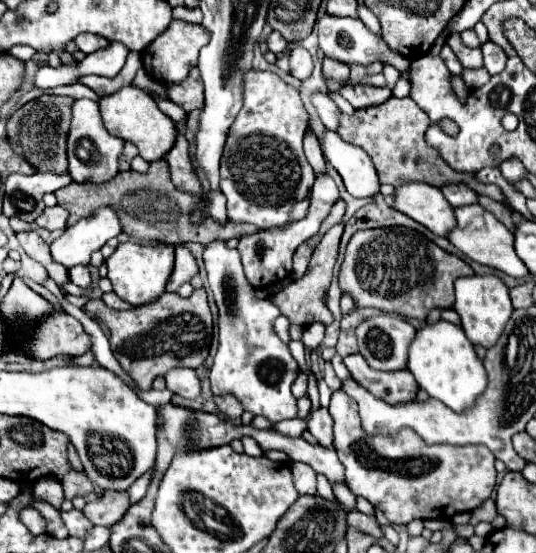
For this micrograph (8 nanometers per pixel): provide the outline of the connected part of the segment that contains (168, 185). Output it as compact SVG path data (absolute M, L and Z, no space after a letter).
M165 160L153 162L145 174L129 170L129 172L119 172L115 178L103 184L73 182L71 186L57 190L55 196L57 196L59 206L63 206L69 212L69 224L89 216L101 206L111 206L117 210L125 234L139 240L157 240L157 242L167 242L173 246L199 242L205 246L217 240L219 236L247 236L247 234L257 232L257 228L253 228L251 224L237 224L237 222L217 224L211 218L205 218L201 222L191 222L189 214L199 210L201 200L199 196L193 196L189 192L181 192L175 188L175 184L171 182L169 164Z

